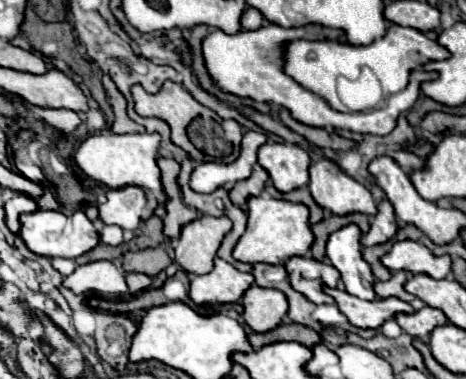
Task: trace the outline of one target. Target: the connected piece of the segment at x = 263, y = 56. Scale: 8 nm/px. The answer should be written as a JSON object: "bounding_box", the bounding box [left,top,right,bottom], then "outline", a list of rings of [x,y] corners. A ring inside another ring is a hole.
{"bounding_box":[202,23,432,135],"outline":[[[267,23],[254,31],[238,31],[234,35],[222,33],[220,29],[212,29],[212,33],[204,39],[202,51],[206,59],[208,73],[212,75],[214,83],[226,91],[234,93],[238,97],[250,97],[254,101],[264,103],[276,103],[292,113],[292,117],[304,125],[310,127],[322,127],[322,129],[348,129],[354,133],[374,133],[374,135],[388,135],[400,117],[400,113],[410,111],[420,95],[420,83],[428,81],[432,75],[424,69],[416,69],[410,75],[410,83],[404,91],[390,95],[386,107],[374,109],[374,111],[362,111],[362,113],[340,113],[332,109],[322,97],[312,93],[310,89],[296,83],[290,75],[284,73],[282,65],[282,51],[286,43],[296,39],[332,39],[332,41],[344,41],[346,33],[342,29],[330,29],[322,25],[304,25],[298,29],[284,29],[280,25]]]}

